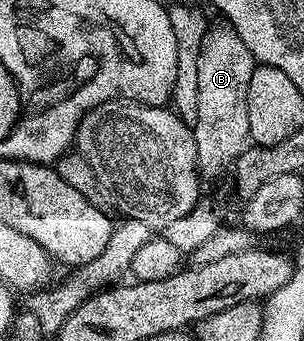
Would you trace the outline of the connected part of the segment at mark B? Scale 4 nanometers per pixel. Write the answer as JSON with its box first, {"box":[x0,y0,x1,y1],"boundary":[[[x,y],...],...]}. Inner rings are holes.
{"box":[193,23,255,178],"boundary":[[[221,23],[218,29],[210,28],[203,39],[203,47],[199,51],[199,111],[193,124],[193,138],[195,139],[195,151],[197,152],[197,167],[202,178],[217,177],[225,168],[232,166],[236,162],[240,153],[250,144],[249,124],[247,123],[247,87],[251,87],[251,75],[255,68],[255,62],[251,51],[247,51],[247,43],[239,39],[239,35],[228,24]]]}

